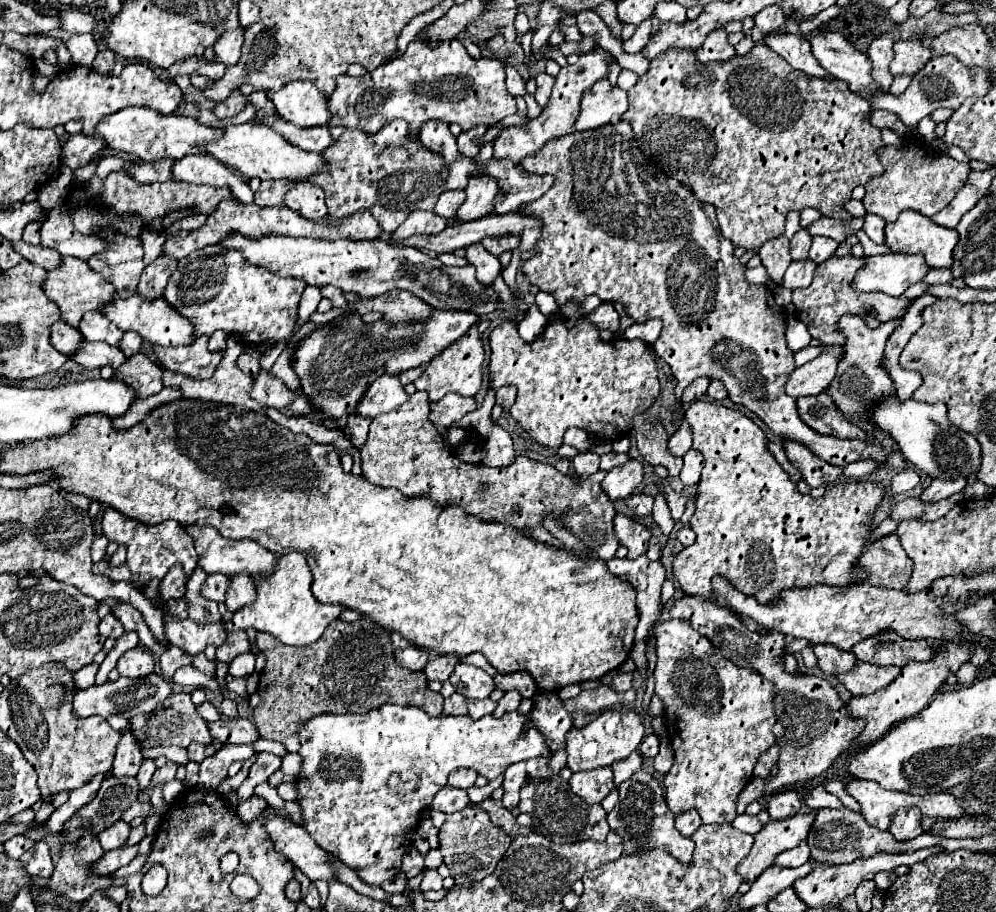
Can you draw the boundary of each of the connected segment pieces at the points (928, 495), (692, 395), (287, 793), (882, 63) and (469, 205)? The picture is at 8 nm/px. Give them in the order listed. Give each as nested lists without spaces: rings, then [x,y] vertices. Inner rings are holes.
[[[959,475],[955,479],[949,479],[949,481],[945,481],[945,479],[933,479],[933,483],[929,485],[929,489],[923,491],[921,499],[925,499],[927,503],[935,503],[935,501],[951,497],[953,493],[963,491],[965,485],[967,485],[967,477],[963,477],[963,475]]]
[[[695,379],[681,395],[681,405],[689,405],[701,397],[705,397],[705,387],[709,385],[709,379]]]
[[[281,783],[277,787],[277,793],[283,801],[295,801],[297,799],[297,789],[295,789],[295,783]]]
[[[881,35],[871,41],[867,55],[873,61],[873,79],[883,89],[889,91],[889,85],[893,81],[893,75],[889,73],[889,63],[893,59],[893,39],[887,35]]]
[[[489,177],[469,179],[465,193],[467,193],[467,199],[457,211],[457,223],[475,221],[493,213],[493,199],[497,195],[495,179],[489,179]]]

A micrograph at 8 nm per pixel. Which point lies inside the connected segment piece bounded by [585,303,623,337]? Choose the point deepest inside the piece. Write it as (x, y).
(605, 317)

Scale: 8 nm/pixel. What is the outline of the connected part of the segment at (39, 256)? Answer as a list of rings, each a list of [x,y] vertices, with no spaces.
[[[23,239],[11,243],[11,247],[13,247],[19,255],[23,255],[27,261],[31,261],[31,263],[35,263],[35,265],[41,265],[41,267],[47,269],[47,271],[53,269],[53,267],[57,267],[57,263],[59,263],[59,253],[57,253],[57,251],[49,251],[47,247],[29,245],[29,243],[25,243]]]

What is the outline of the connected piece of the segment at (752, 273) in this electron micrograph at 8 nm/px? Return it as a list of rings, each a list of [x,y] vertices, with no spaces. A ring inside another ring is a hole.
[[[759,265],[759,267],[755,267],[755,269],[747,269],[747,271],[745,271],[745,277],[747,277],[749,283],[757,283],[757,285],[765,285],[765,283],[771,283],[771,281],[773,281],[773,279],[767,275],[767,271],[765,271],[763,265]]]

